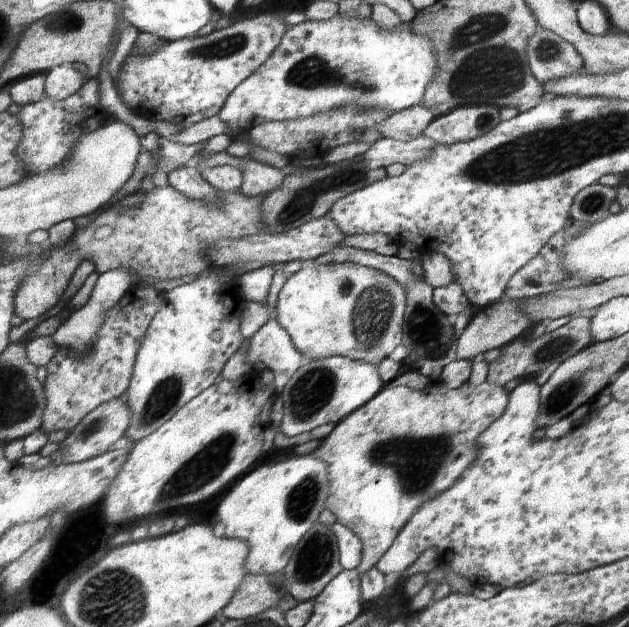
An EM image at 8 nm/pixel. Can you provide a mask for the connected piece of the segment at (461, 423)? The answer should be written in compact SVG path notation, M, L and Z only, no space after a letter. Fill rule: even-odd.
M431 381L422 391L404 386L388 387L386 385L368 404L362 405L361 408L358 408L357 411L353 412L348 418L336 424L336 427L330 432L330 435L321 440L320 446L314 450L312 454L314 457L325 461L326 465L329 466L330 489L325 507L328 507L328 509L336 515L338 522L346 525L346 527L360 539L363 554L360 565L356 567L358 573L364 575L364 573L368 573L370 569L376 567L384 557L384 553L386 553L392 543L394 543L396 535L400 533L400 529L410 521L410 517L412 517L426 501L434 499L434 497L440 495L442 491L450 489L450 487L462 477L462 473L465 473L470 468L472 461L474 461L476 455L478 455L478 437L481 437L481 434L486 432L486 429L489 429L490 425L494 424L494 421L497 421L498 417L502 416L502 413L506 412L506 407L508 407L510 400L509 388L510 386L500 387L500 385L490 385L490 383L487 382L482 383L482 385L476 385L476 387L466 382L462 387L446 389L446 387L442 386L438 381Z

